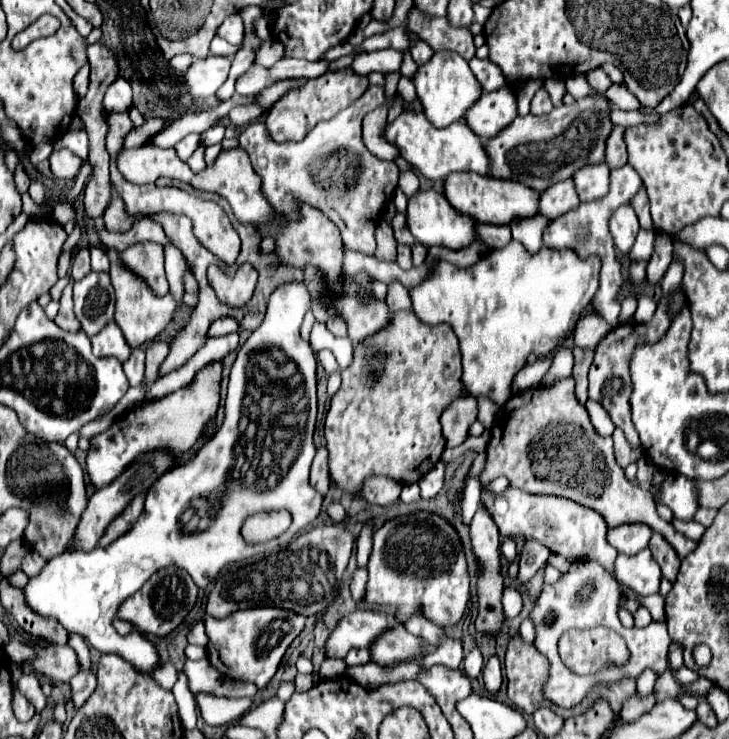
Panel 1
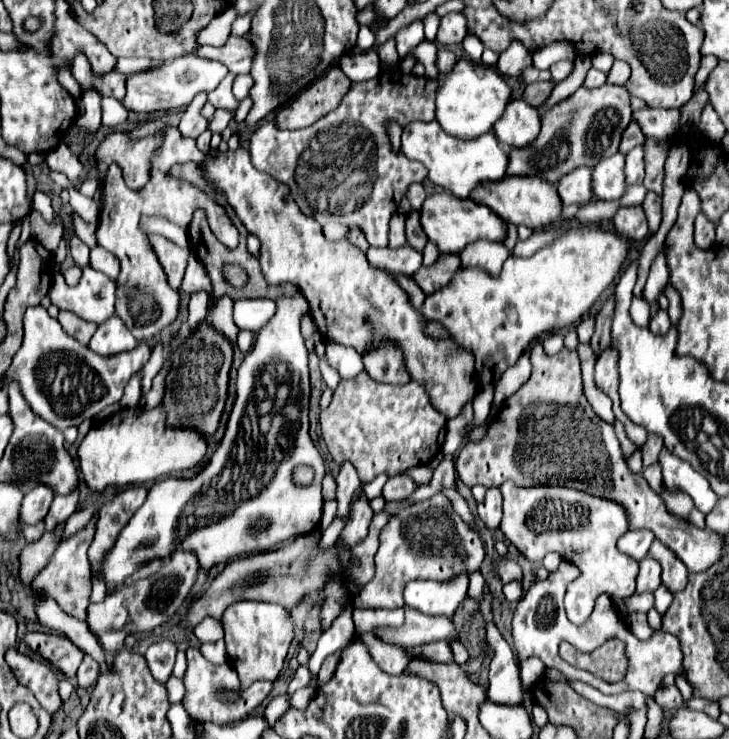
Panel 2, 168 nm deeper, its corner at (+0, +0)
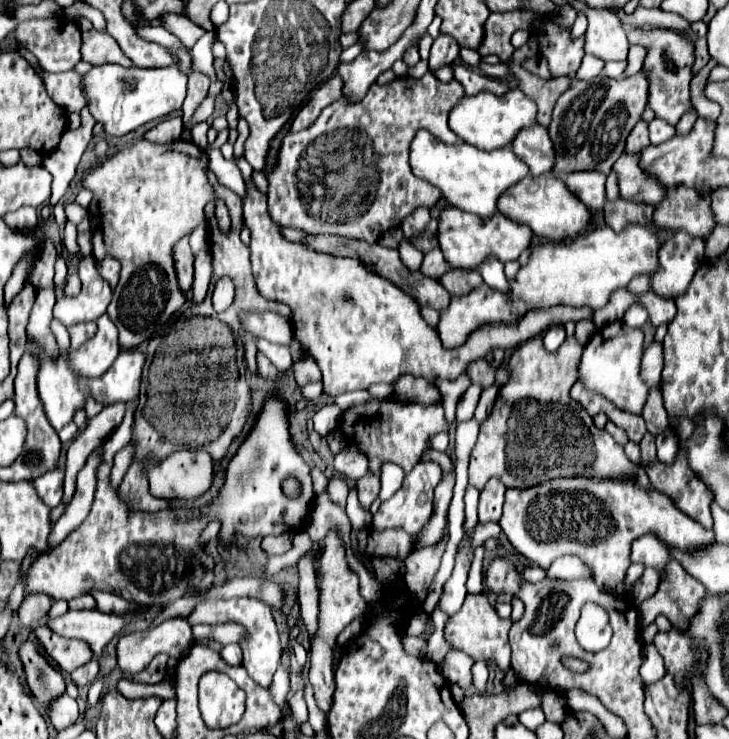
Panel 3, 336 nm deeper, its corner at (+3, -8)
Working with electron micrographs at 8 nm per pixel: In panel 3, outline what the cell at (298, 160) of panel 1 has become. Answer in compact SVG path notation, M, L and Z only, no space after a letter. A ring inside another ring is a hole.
M426 73L422 79L406 75L396 77L388 85L374 83L360 101L340 97L338 101L330 103L306 131L286 133L278 151L278 161L272 171L266 173L268 207L272 219L282 227L302 229L310 235L342 235L364 239L366 243L376 243L386 229L398 225L406 215L410 215L410 211L414 211L414 207L434 205L440 191L436 187L432 189L428 181L416 177L410 171L410 139L418 129L428 129L446 143L460 143L460 139L448 129L446 119L450 107L454 107L454 103L458 103L462 97L464 89L458 81L452 79L448 83L440 83L432 73Z

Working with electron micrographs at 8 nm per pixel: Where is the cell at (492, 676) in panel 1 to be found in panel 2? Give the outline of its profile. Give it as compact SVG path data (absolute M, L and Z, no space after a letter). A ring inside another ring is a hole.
M493 621L487 623L487 641L493 651L489 667L489 699L505 705L521 705L523 689L521 689L519 663L515 661L509 643L501 637Z

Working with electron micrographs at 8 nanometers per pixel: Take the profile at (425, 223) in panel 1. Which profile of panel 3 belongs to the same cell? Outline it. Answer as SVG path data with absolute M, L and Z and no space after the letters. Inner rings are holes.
M446 207L440 213L440 221L438 221L438 243L450 267L476 269L488 255L496 255L498 261L502 263L518 259L520 253L528 247L530 239L532 239L530 229L506 219L500 213L482 219L478 215L458 211L456 207Z

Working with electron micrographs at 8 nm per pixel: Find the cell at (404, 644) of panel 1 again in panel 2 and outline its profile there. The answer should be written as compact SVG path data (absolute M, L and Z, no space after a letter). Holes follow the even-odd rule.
M435 641L421 647L413 647L413 655L415 657L423 655L425 659L435 661L435 663L453 663L453 651L447 641Z

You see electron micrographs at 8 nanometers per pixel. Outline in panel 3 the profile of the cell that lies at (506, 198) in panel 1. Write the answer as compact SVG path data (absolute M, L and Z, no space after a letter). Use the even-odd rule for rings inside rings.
M526 175L520 183L512 185L498 197L498 211L508 219L514 219L520 225L526 225L534 231L536 237L550 239L550 241L564 241L576 237L584 231L592 219L592 213L574 197L568 187L556 179L554 175Z

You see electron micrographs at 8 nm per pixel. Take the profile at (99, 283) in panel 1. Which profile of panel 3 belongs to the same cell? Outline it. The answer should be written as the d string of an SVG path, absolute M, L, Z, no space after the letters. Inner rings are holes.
M84 257L80 261L80 281L80 295L60 295L54 305L54 317L66 327L84 321L96 321L106 313L106 307L112 297L110 285L100 277L94 257Z

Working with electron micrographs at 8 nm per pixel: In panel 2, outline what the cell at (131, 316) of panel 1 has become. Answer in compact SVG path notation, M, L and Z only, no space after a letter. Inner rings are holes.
M149 121L137 129L131 131L131 137L145 137L155 131L165 131L165 143L161 147L161 153L155 157L153 169L151 169L151 181L141 187L139 191L133 191L125 185L121 177L121 169L117 163L111 163L107 169L107 175L103 179L101 187L101 213L99 213L99 229L97 229L97 243L111 251L113 255L119 257L121 261L121 273L117 277L117 303L115 303L115 313L121 317L125 327L131 331L131 335L137 341L147 341L153 335L157 335L163 327L175 321L179 313L179 291L173 291L165 279L165 271L161 271L161 263L157 263L157 255L153 255L153 247L149 247L149 237L145 231L139 231L139 217L163 217L183 229L189 227L191 215L195 209L203 207L207 211L207 219L213 231L227 231L227 233L215 233L217 239L225 241L229 249L237 247L237 229L233 221L223 217L223 207L217 205L217 201L201 191L199 187L191 185L189 181L183 179L173 179L169 175L171 167L175 163L187 163L187 161L203 161L205 153L197 149L195 139L183 137L177 127L169 127L161 121Z

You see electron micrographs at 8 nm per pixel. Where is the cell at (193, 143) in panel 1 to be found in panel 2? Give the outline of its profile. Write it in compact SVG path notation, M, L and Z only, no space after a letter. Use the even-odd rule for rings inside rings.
M207 93L195 95L193 103L189 103L187 111L183 113L181 123L179 123L179 131L181 131L185 137L197 139L197 137L207 129L207 119L201 115L201 109L203 109L205 103L207 103Z

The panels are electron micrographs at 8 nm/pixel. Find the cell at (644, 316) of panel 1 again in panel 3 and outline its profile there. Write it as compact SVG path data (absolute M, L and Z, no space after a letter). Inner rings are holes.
M674 233L658 251L658 269L652 277L652 291L662 297L676 297L684 291L698 269L704 253L704 239Z

